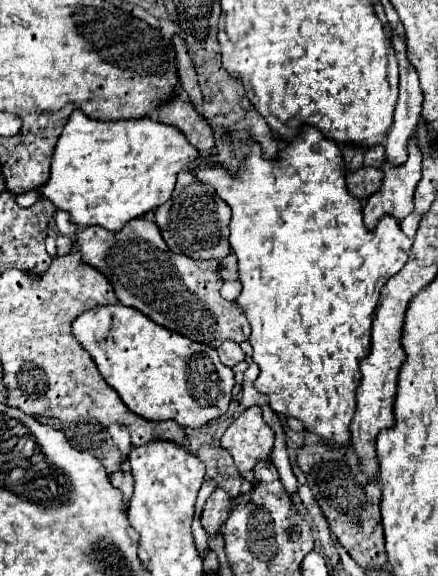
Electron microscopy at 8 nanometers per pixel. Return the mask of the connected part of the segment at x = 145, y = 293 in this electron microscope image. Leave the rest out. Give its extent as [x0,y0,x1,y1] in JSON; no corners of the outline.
[77,218,251,348]

